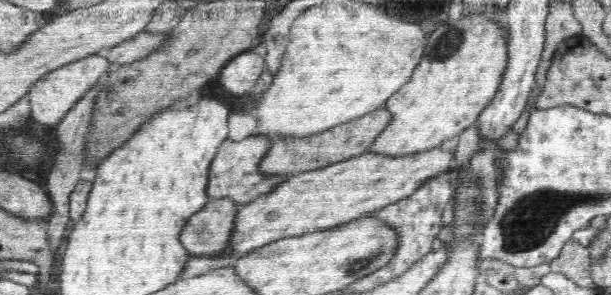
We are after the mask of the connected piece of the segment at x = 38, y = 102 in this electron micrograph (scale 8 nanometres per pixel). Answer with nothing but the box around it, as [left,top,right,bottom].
[28,53,110,127]

